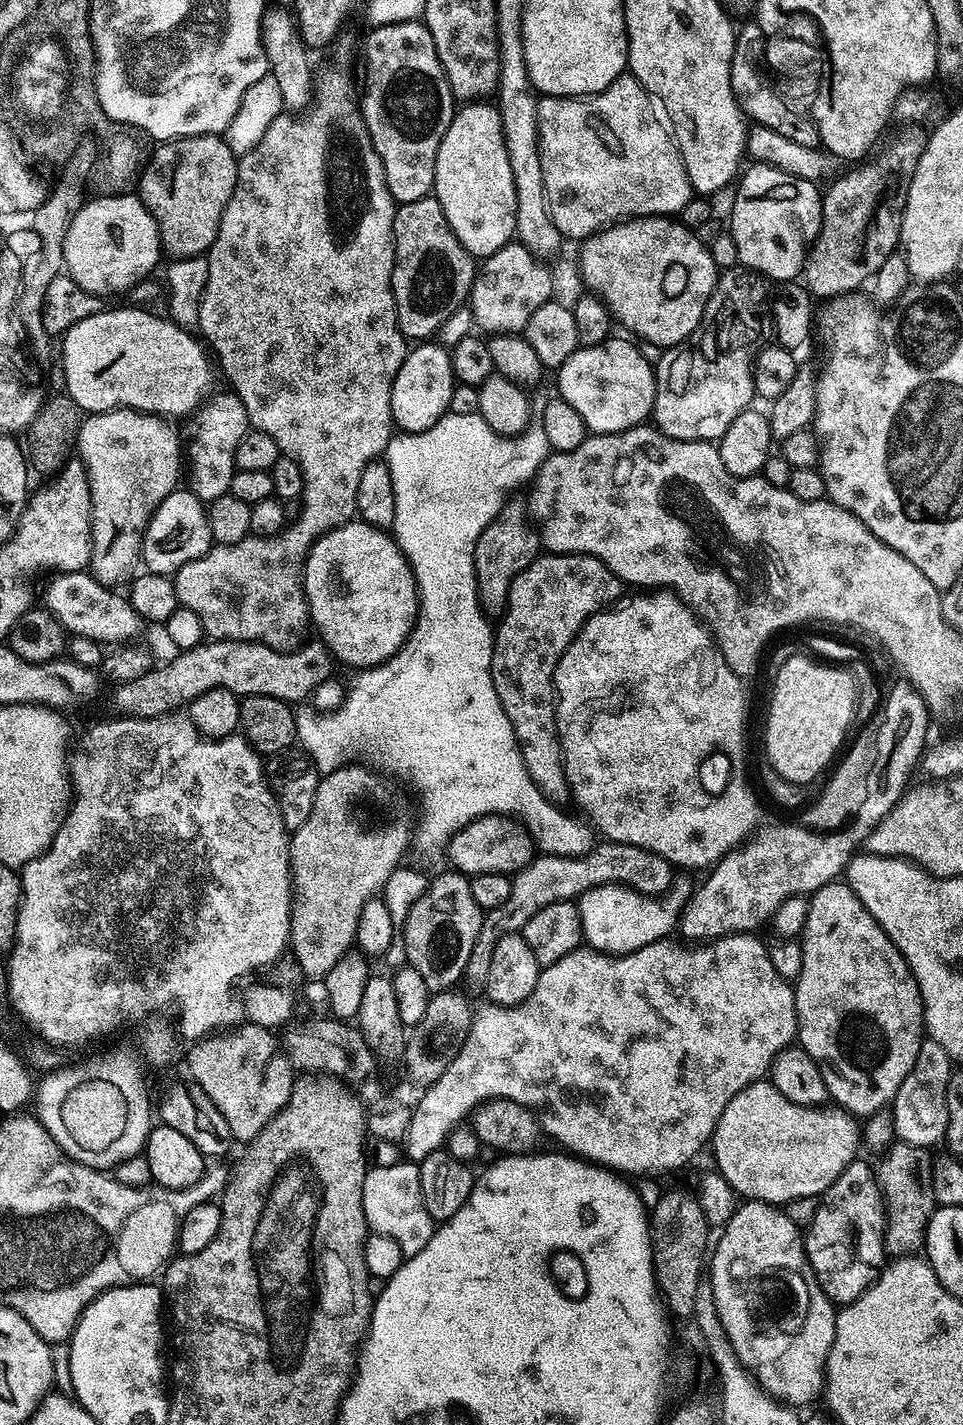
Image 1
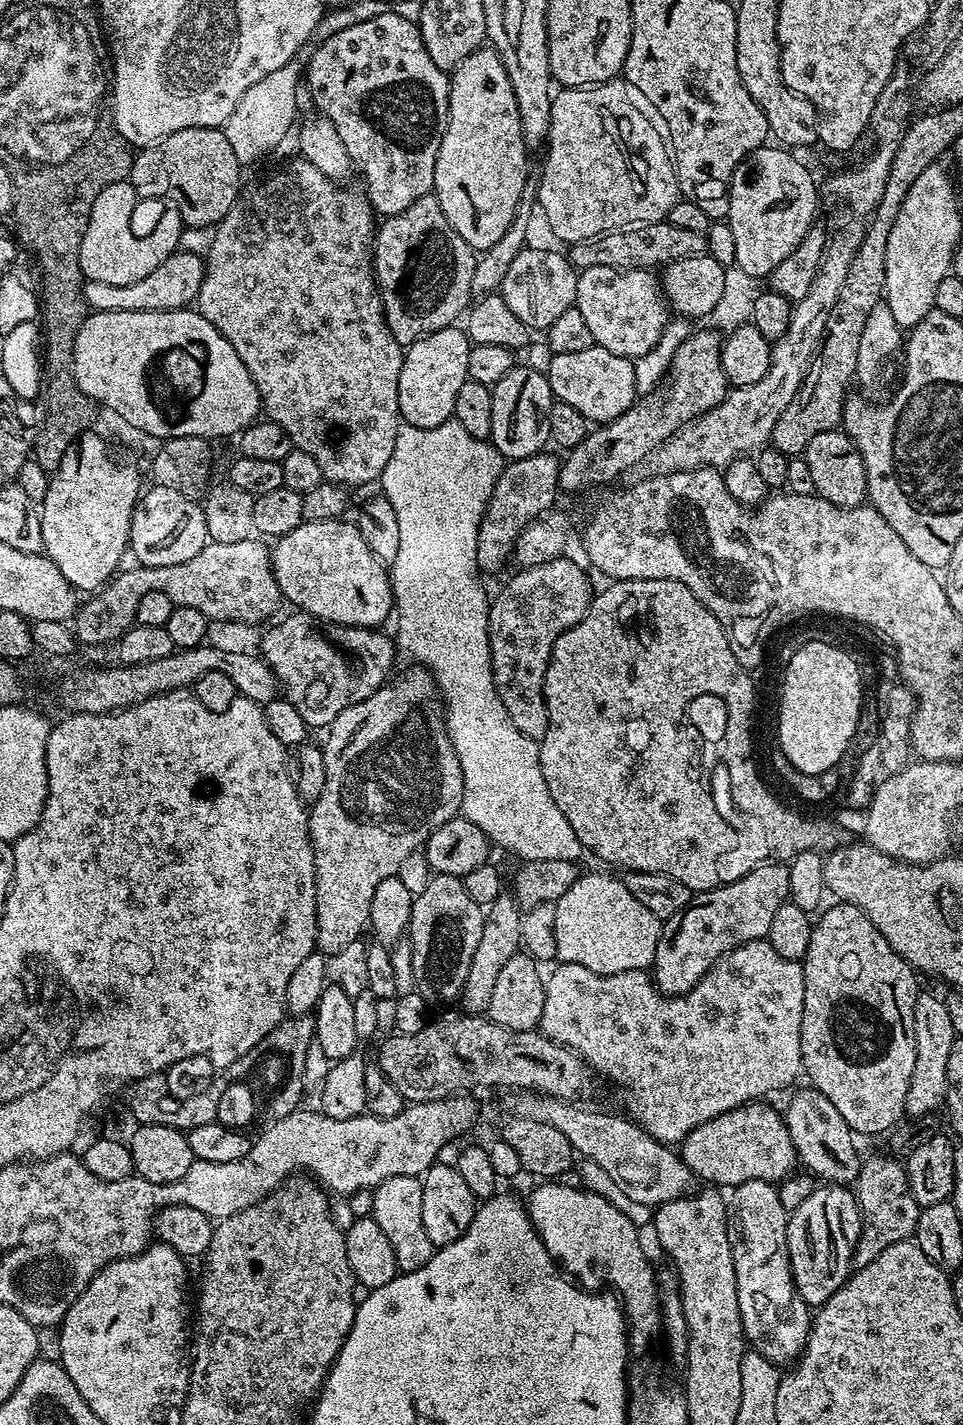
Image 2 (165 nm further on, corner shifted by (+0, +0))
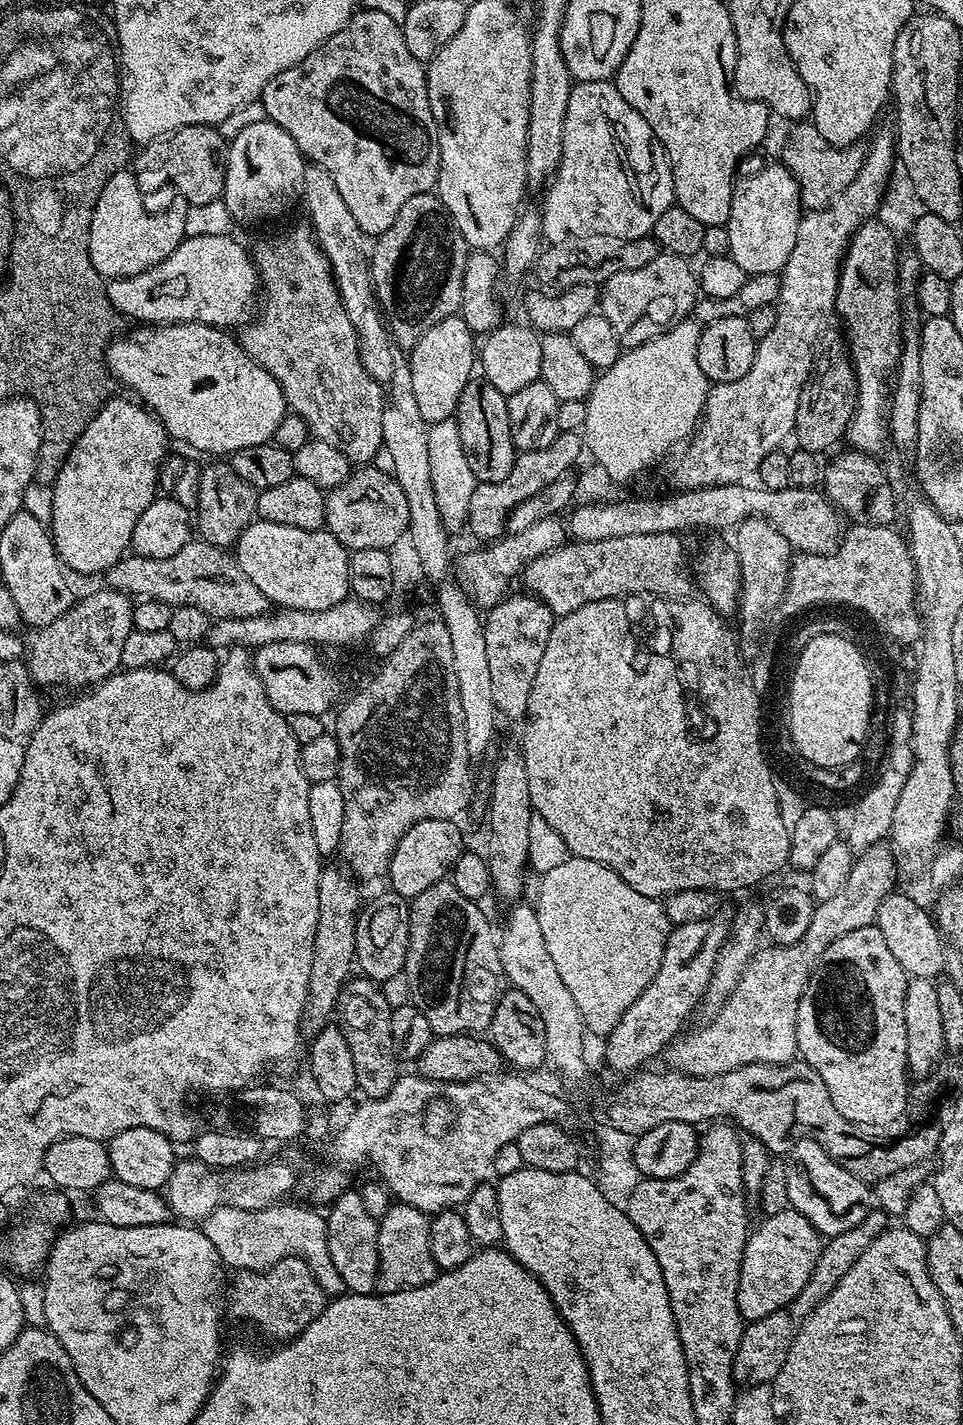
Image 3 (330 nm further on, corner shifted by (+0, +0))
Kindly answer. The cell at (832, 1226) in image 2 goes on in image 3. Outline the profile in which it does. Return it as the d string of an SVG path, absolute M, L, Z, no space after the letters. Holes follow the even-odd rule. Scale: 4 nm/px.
M791 1206L782 1210L782 1214L764 1216L761 1221L744 1243L744 1257L740 1267L740 1289L736 1305L748 1322L766 1318L766 1314L774 1314L774 1310L782 1310L791 1300L798 1298L802 1286L806 1286L814 1274L822 1247L820 1232L814 1230L808 1219Z

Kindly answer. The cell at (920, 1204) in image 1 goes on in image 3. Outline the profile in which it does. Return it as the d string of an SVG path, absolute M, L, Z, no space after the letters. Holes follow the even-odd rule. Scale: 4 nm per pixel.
M873 1210L862 1218L854 1230L848 1230L846 1234L833 1236L821 1247L820 1257L814 1266L814 1274L806 1286L802 1286L802 1291L798 1293L798 1298L794 1298L782 1310L774 1310L774 1314L766 1314L766 1318L745 1323L744 1333L738 1342L738 1354L734 1354L734 1366L732 1367L732 1377L734 1382L741 1389L753 1388L759 1384L771 1384L773 1378L782 1370L782 1365L786 1363L786 1354L790 1354L790 1346L794 1346L794 1338L798 1338L798 1330L814 1314L814 1310L827 1298L830 1290L842 1282L846 1275L846 1270L866 1254L866 1246L874 1242L874 1238L887 1232L890 1227L890 1217L887 1212Z

